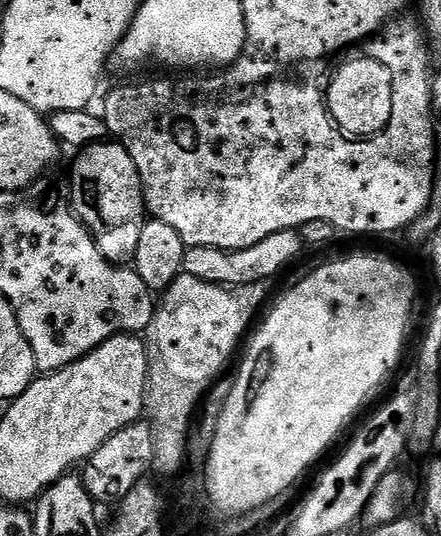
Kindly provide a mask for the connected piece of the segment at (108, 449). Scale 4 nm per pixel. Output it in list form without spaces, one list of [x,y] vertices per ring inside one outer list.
[[[136,422],[113,434],[92,454],[89,463],[82,469],[84,472],[81,472],[81,479],[91,499],[100,505],[107,504],[110,500],[119,502],[148,475],[147,471],[152,471],[154,463],[155,431],[151,429],[150,423]]]

